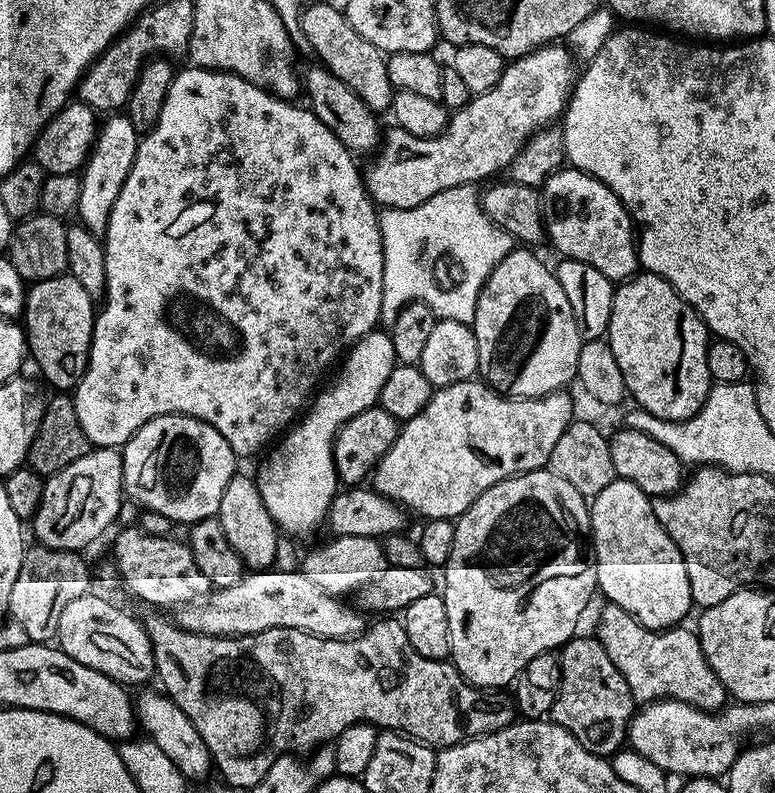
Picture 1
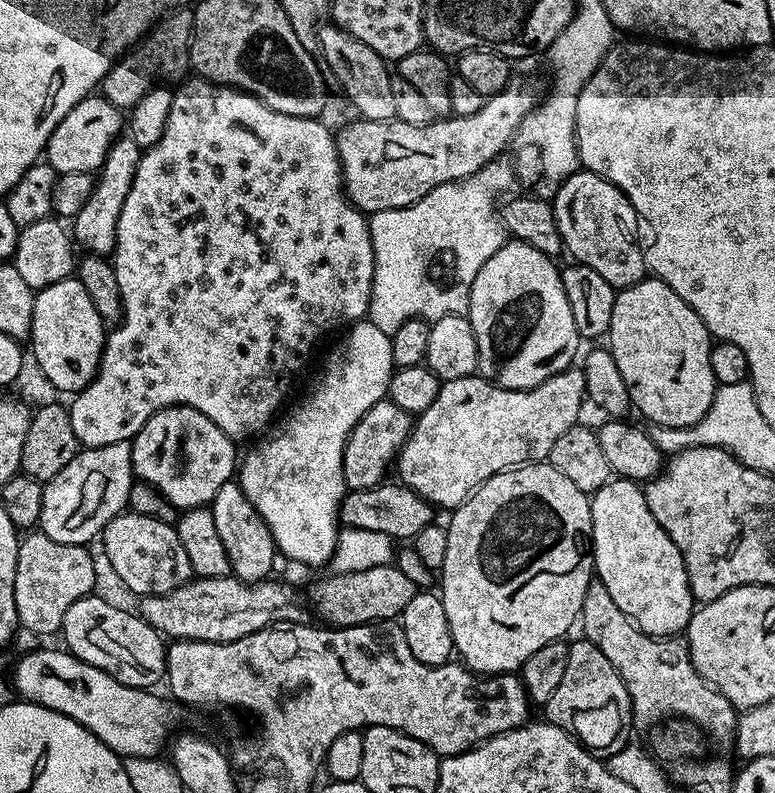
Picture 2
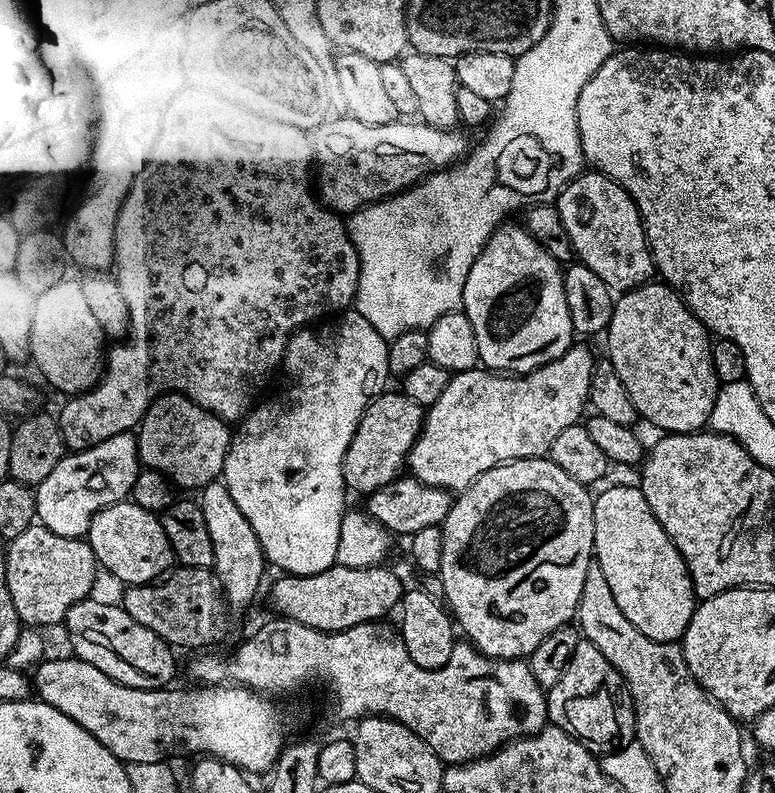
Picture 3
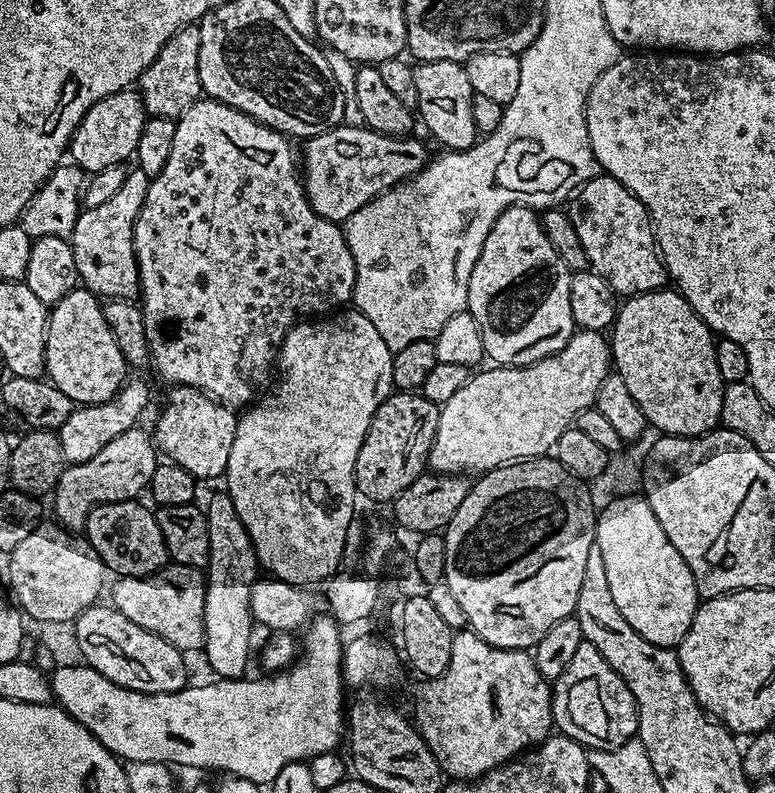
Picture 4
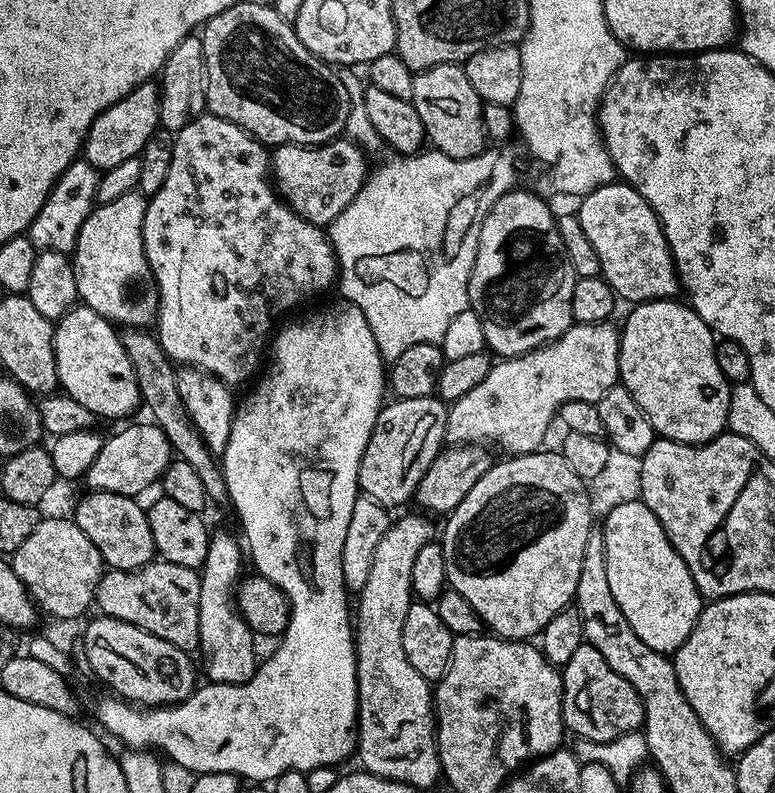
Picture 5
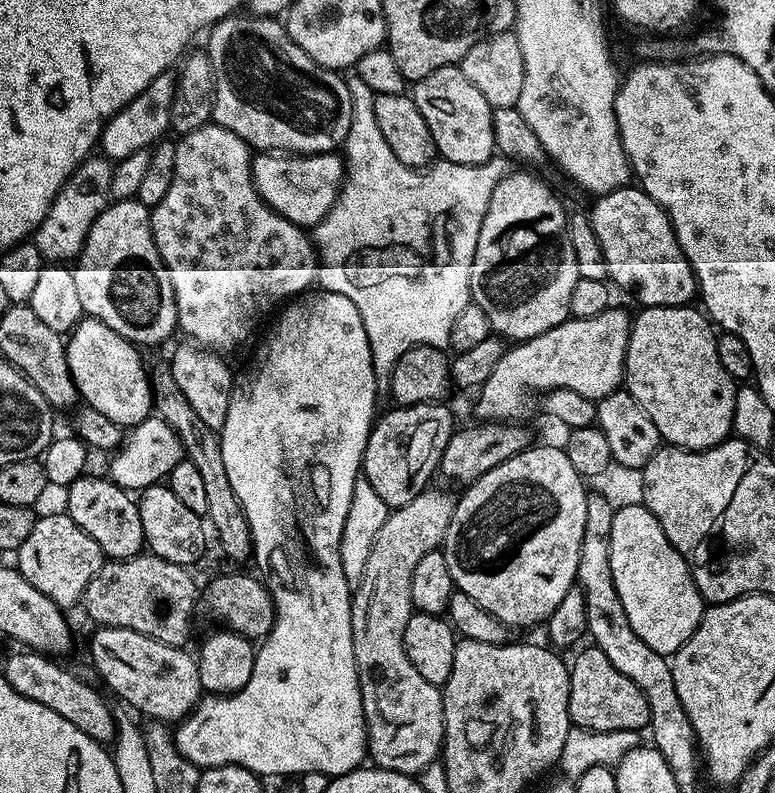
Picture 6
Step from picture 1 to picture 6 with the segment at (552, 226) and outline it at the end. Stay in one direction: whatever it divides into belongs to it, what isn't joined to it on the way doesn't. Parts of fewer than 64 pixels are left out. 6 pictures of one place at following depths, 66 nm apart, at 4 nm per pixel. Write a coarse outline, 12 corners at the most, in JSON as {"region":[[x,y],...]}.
{"region":[[639,186],[590,208],[608,280],[649,308],[691,305],[696,275]]}

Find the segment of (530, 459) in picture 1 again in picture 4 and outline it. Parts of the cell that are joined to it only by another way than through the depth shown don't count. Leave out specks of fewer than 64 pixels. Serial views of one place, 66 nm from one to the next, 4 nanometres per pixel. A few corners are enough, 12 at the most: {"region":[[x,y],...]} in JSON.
{"region":[[609,337],[488,366],[440,405],[427,467],[547,457],[595,405]]}

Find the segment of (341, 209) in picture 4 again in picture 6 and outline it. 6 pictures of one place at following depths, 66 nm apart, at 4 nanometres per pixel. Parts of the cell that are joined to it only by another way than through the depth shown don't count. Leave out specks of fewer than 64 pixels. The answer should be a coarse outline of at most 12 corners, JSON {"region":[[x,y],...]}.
{"region":[[261,151],[252,181],[279,216],[315,229],[340,197],[336,152]]}

